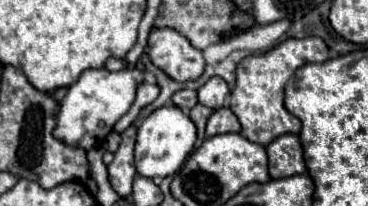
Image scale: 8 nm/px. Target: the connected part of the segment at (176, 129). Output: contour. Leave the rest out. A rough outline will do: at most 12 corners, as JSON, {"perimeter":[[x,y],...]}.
{"perimeter":[[179,106],[137,128],[135,168],[171,176],[193,152],[197,128]]}

